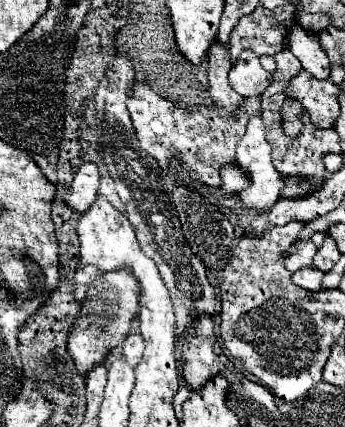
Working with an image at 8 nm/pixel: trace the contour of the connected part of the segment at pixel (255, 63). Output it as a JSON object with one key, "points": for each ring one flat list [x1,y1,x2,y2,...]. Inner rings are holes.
{"points":[[244,50,240,60,230,70,230,86,246,98,262,96,270,82,270,72,262,68,258,56,252,54,252,50]]}

